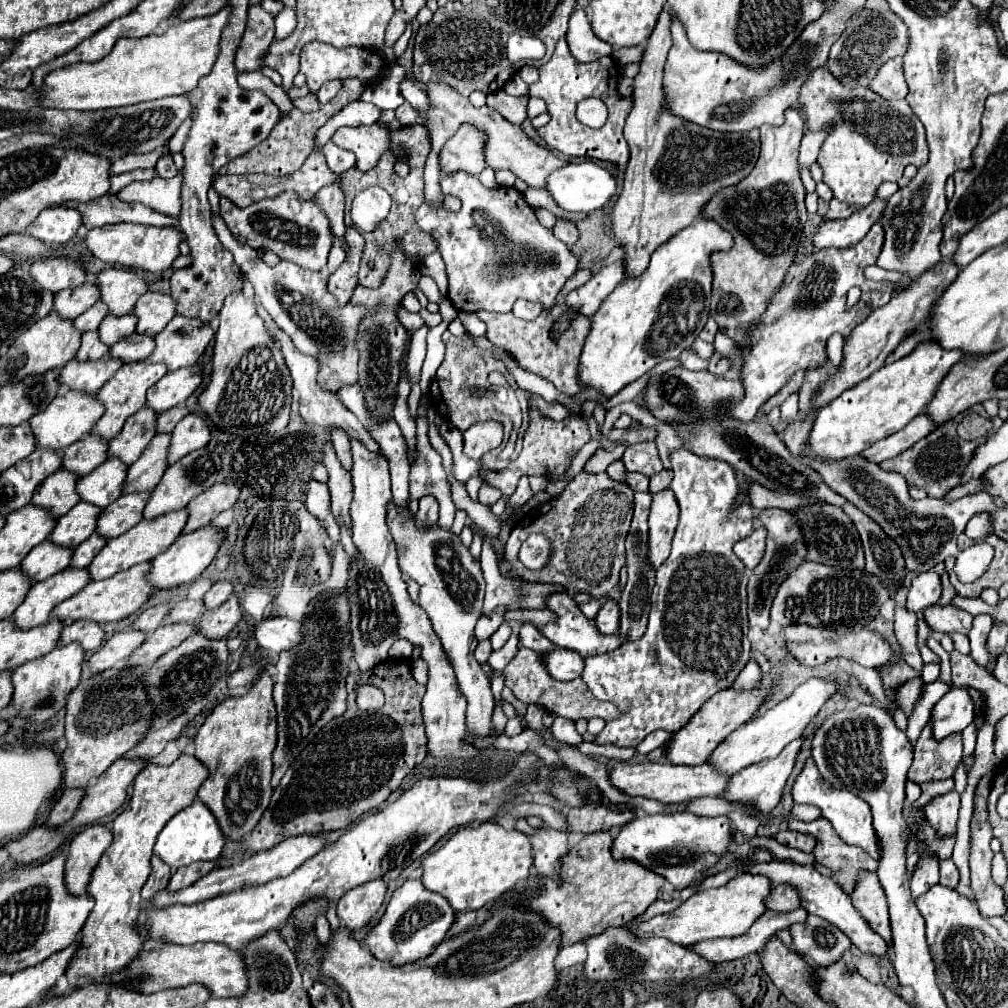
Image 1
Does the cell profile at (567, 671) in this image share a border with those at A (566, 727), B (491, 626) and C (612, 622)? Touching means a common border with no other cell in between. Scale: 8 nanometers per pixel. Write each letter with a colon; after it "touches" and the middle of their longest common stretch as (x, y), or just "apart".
A: apart
B: apart
C: apart

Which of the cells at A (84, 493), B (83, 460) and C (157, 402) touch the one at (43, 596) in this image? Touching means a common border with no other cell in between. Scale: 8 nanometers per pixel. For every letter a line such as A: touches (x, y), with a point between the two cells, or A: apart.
A: apart
B: apart
C: apart

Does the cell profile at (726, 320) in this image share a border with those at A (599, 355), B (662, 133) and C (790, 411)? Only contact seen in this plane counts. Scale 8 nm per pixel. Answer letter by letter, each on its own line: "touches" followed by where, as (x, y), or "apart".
A: touches (714, 253)
B: touches (742, 179)
C: apart

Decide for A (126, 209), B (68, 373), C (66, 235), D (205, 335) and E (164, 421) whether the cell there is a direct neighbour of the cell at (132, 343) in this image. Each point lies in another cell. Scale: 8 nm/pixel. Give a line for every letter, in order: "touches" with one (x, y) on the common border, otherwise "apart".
A: apart
B: touches (116, 359)
C: apart
D: touches (152, 349)
E: apart

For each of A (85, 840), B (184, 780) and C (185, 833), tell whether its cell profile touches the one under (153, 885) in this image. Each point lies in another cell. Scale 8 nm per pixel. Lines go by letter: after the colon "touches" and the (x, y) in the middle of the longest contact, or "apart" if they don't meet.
A: apart
B: touches (146, 880)
C: touches (164, 861)

